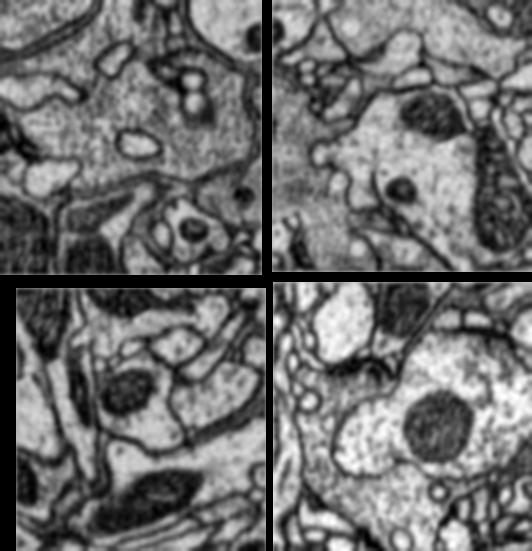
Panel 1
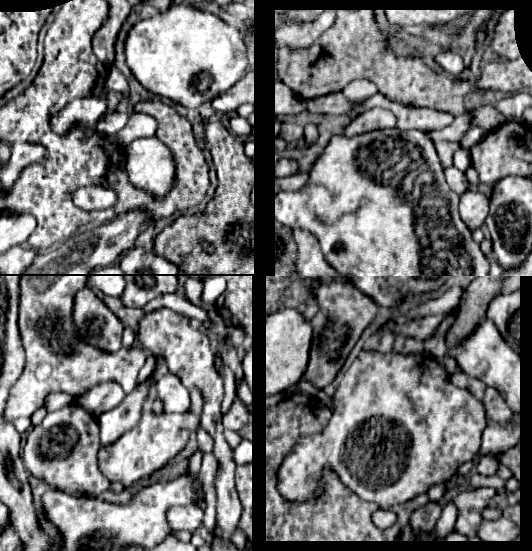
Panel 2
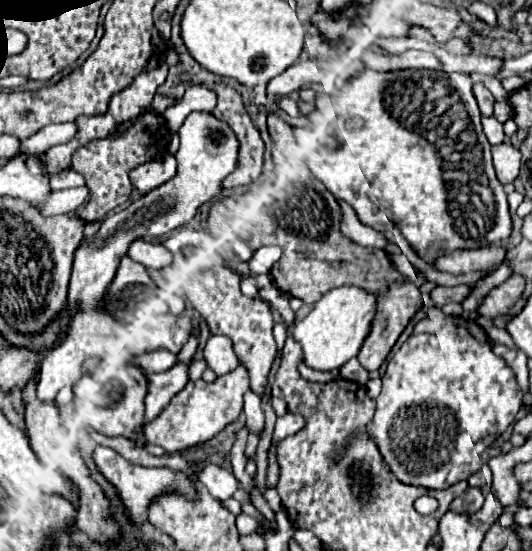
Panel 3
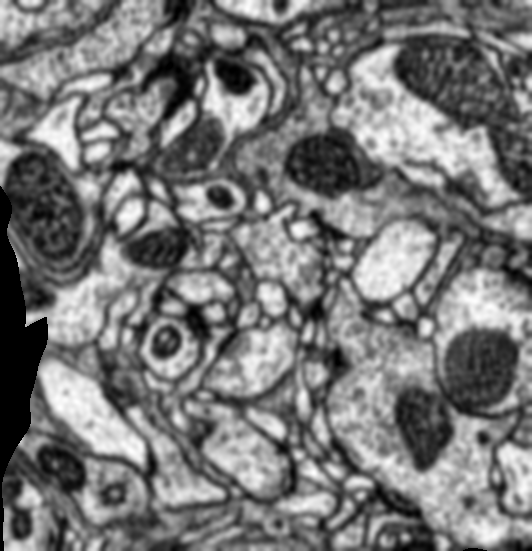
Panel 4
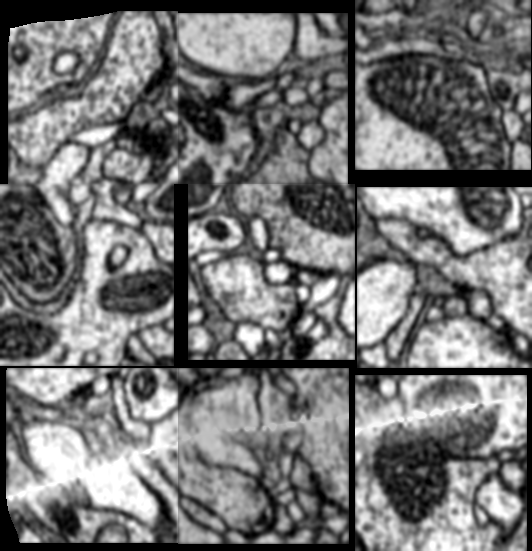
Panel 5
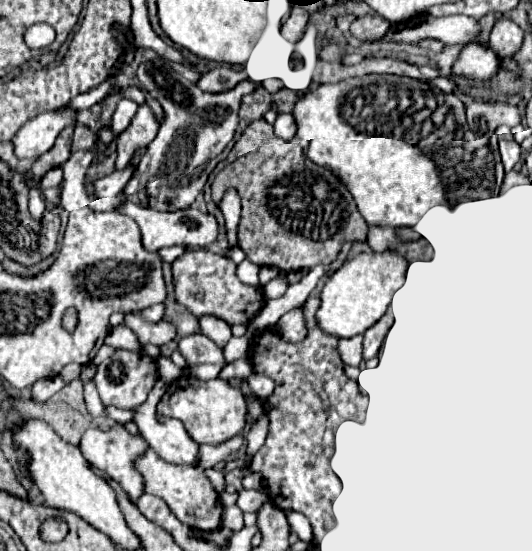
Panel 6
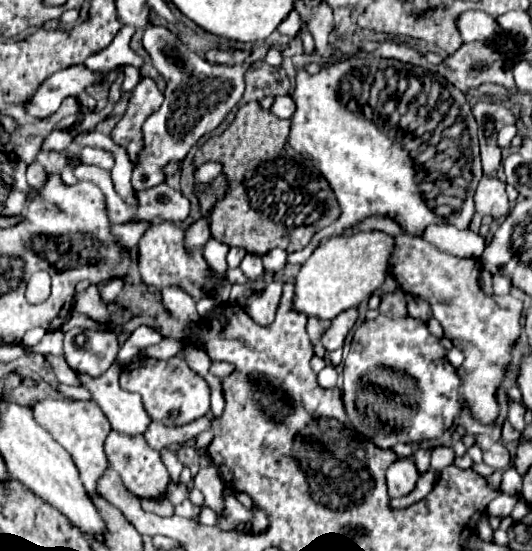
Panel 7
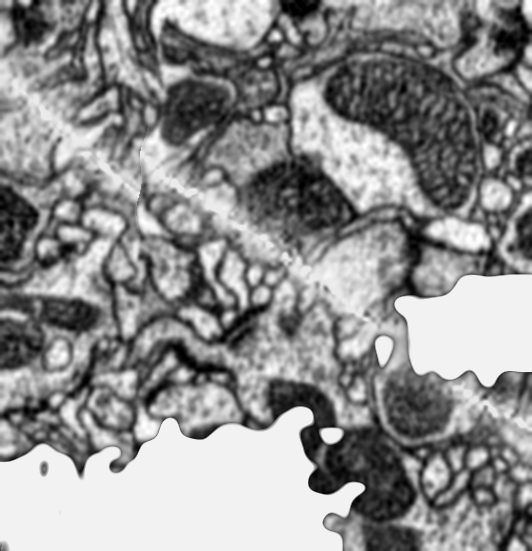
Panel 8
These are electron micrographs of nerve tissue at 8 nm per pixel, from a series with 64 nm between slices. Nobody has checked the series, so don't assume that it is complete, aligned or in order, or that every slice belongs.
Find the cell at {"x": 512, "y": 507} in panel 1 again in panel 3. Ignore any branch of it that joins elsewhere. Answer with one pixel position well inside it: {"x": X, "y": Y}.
{"x": 505, "y": 486}

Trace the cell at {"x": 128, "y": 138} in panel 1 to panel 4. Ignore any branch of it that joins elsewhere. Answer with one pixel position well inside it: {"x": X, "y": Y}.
{"x": 176, "y": 124}

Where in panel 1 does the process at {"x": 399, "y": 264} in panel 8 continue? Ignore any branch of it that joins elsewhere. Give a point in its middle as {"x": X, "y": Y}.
{"x": 345, "y": 323}

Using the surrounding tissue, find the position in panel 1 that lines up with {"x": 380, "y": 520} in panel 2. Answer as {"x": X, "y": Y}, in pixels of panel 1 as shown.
{"x": 437, "y": 491}

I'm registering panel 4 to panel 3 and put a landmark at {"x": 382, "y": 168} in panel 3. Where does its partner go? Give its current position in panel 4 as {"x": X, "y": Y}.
{"x": 412, "y": 143}

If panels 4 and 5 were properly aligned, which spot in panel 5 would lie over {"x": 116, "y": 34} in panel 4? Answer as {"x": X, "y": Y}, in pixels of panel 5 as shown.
{"x": 110, "y": 90}

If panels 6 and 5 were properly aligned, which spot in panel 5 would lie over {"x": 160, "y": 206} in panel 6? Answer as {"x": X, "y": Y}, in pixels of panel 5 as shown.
{"x": 167, "y": 218}

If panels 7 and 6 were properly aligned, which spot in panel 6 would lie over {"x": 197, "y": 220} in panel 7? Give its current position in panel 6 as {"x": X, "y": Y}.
{"x": 223, "y": 239}

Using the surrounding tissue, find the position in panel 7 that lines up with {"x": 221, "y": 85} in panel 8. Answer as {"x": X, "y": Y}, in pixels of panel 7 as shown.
{"x": 224, "y": 74}

